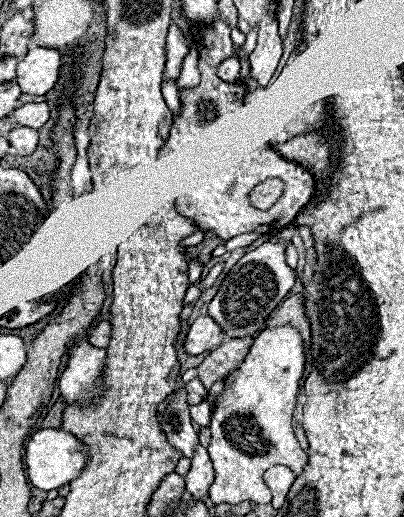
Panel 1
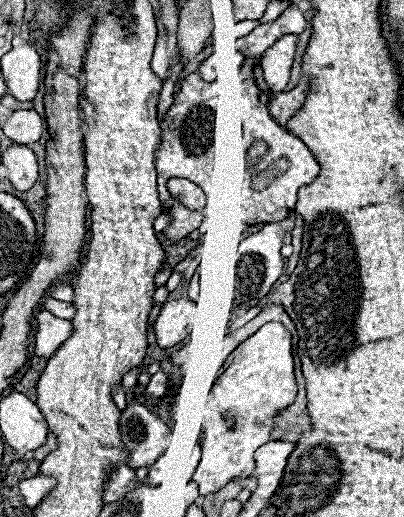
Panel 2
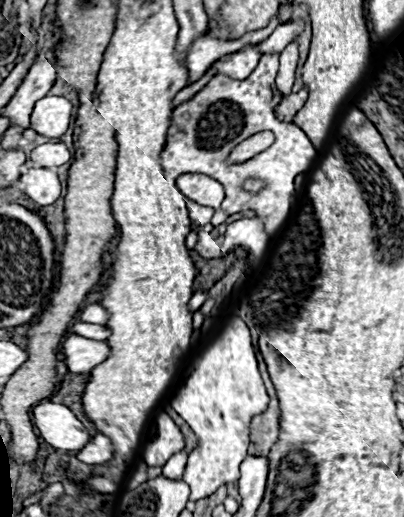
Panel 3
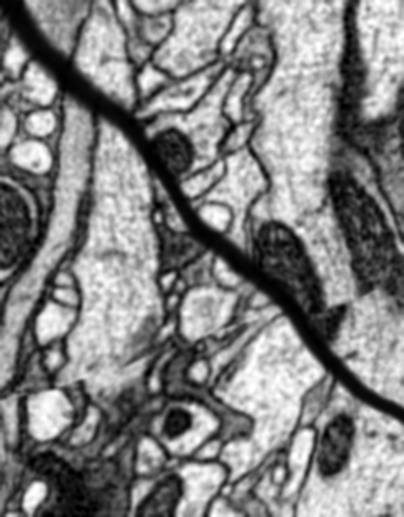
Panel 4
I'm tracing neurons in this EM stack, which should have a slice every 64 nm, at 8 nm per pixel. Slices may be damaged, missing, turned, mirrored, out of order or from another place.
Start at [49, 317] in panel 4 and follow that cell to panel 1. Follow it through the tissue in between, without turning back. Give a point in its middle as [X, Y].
[82, 379]

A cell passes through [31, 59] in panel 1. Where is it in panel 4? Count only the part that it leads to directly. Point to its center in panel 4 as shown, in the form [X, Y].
[40, 85]

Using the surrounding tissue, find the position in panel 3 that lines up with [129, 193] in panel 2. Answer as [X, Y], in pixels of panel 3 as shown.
[161, 213]

